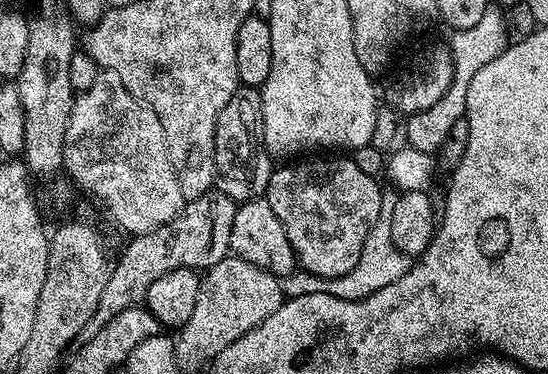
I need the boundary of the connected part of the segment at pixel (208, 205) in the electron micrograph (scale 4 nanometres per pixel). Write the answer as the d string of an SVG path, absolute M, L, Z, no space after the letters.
M214 188L203 196L186 201L181 207L181 213L173 219L171 225L160 226L146 234L130 237L121 259L112 263L109 279L103 288L103 296L99 296L97 310L85 325L84 333L93 334L119 312L142 305L147 296L147 288L151 288L151 284L159 280L163 272L171 272L181 266L186 266L188 270L204 272L210 266L222 262L230 253L231 223L235 221L237 208L238 203L221 193L220 189Z

